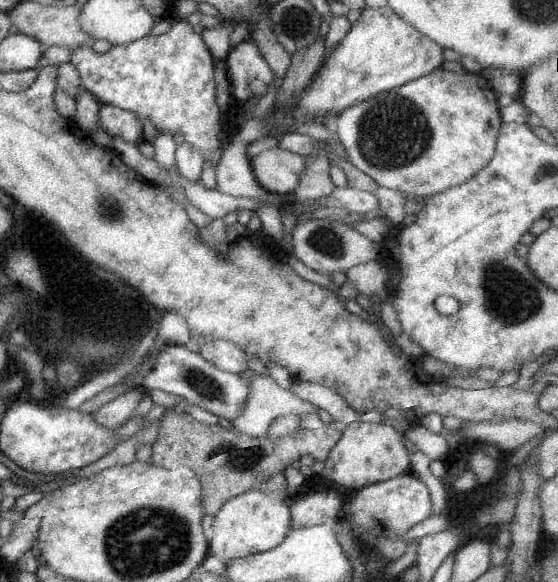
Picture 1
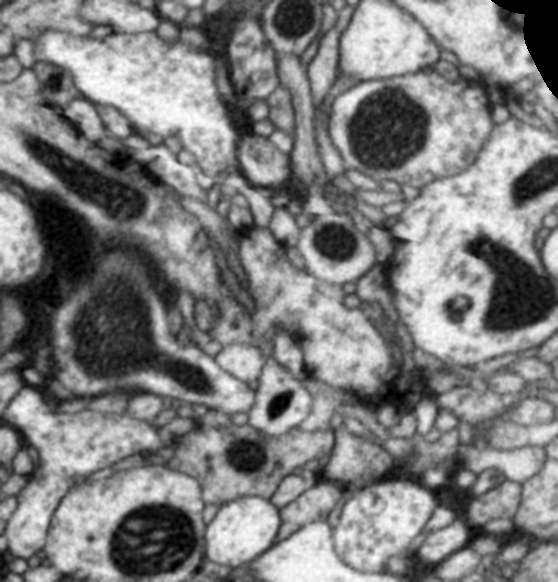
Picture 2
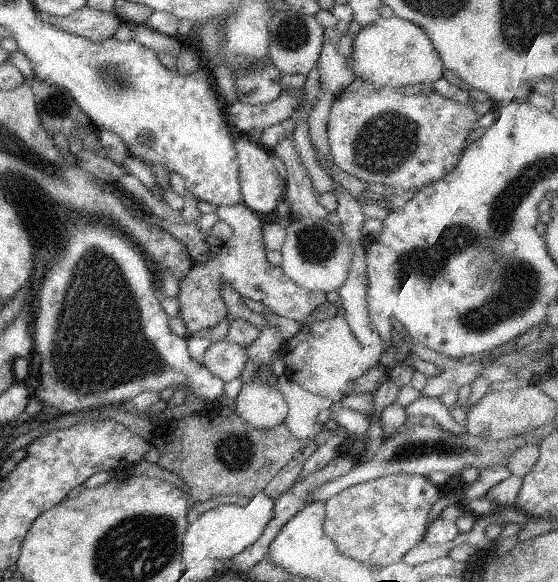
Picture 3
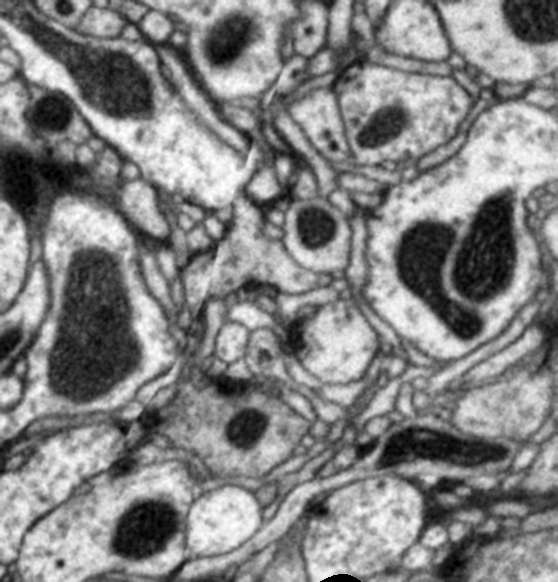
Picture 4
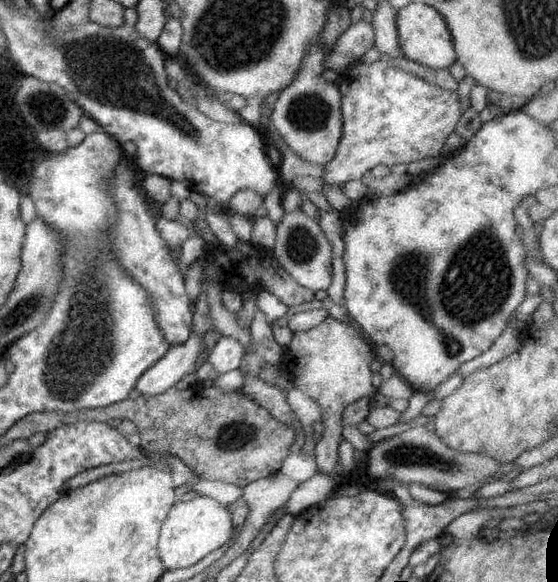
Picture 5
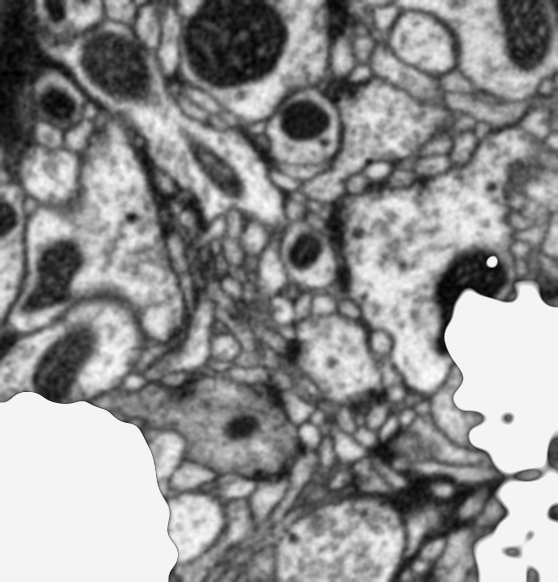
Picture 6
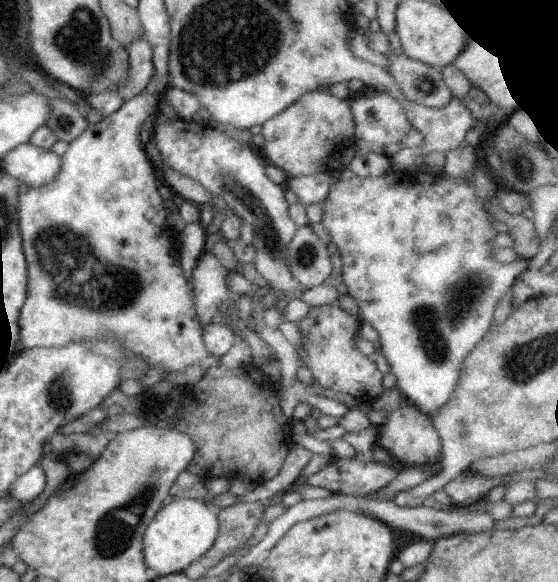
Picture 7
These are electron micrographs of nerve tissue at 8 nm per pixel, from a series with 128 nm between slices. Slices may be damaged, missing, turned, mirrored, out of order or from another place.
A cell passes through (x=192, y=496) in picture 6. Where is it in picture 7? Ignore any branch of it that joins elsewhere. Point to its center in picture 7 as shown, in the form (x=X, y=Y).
(x=181, y=532)

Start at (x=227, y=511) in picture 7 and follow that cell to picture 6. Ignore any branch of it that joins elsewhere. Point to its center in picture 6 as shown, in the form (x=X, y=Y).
(x=241, y=524)

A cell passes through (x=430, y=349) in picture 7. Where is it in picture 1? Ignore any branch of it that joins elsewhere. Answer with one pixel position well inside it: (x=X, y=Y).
(x=465, y=241)

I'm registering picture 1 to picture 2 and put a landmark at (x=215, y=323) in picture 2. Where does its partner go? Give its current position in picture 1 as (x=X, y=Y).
(x=201, y=317)

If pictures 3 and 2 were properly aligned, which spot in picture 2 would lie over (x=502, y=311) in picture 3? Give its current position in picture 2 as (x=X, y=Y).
(x=499, y=321)

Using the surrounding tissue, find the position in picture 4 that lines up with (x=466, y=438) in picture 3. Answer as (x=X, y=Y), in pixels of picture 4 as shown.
(x=465, y=439)

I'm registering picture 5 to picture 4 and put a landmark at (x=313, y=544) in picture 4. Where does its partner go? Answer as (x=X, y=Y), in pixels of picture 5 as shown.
(x=304, y=555)

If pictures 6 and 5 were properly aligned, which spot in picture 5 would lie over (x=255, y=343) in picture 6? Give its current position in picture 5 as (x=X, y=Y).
(x=251, y=345)

